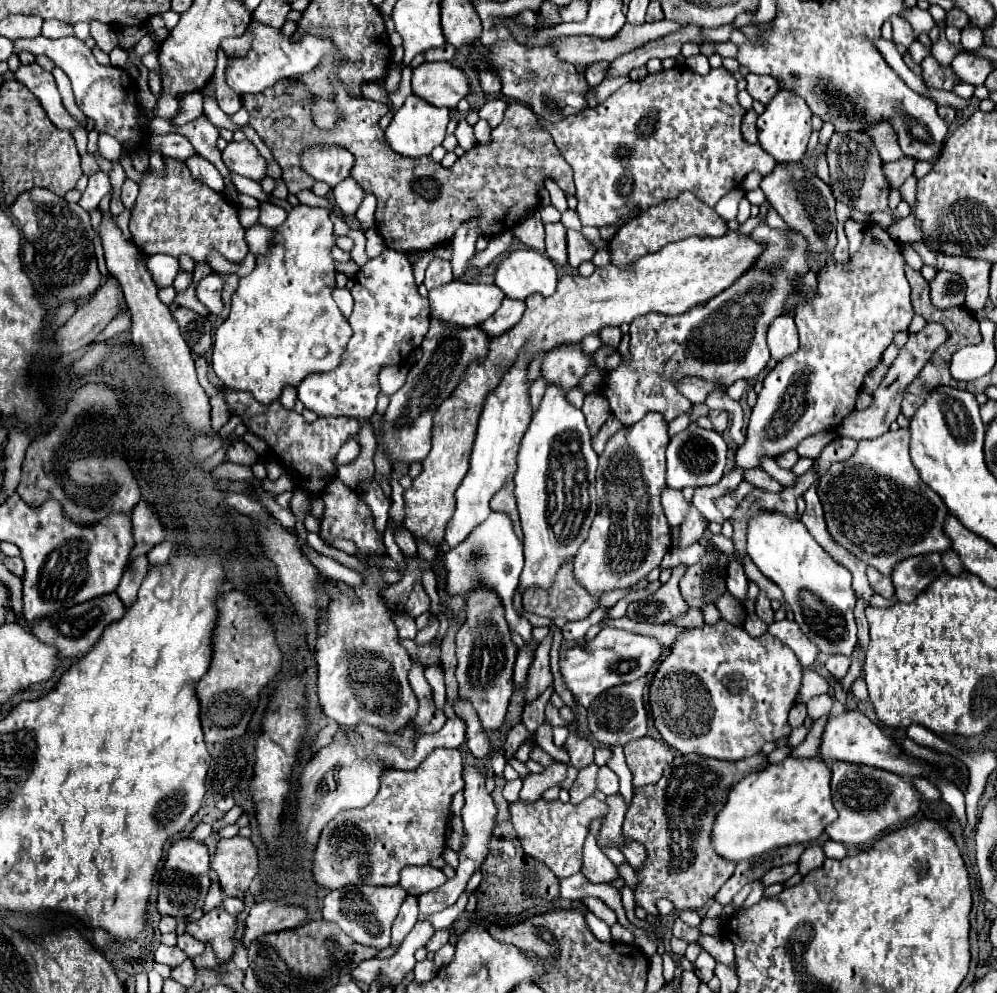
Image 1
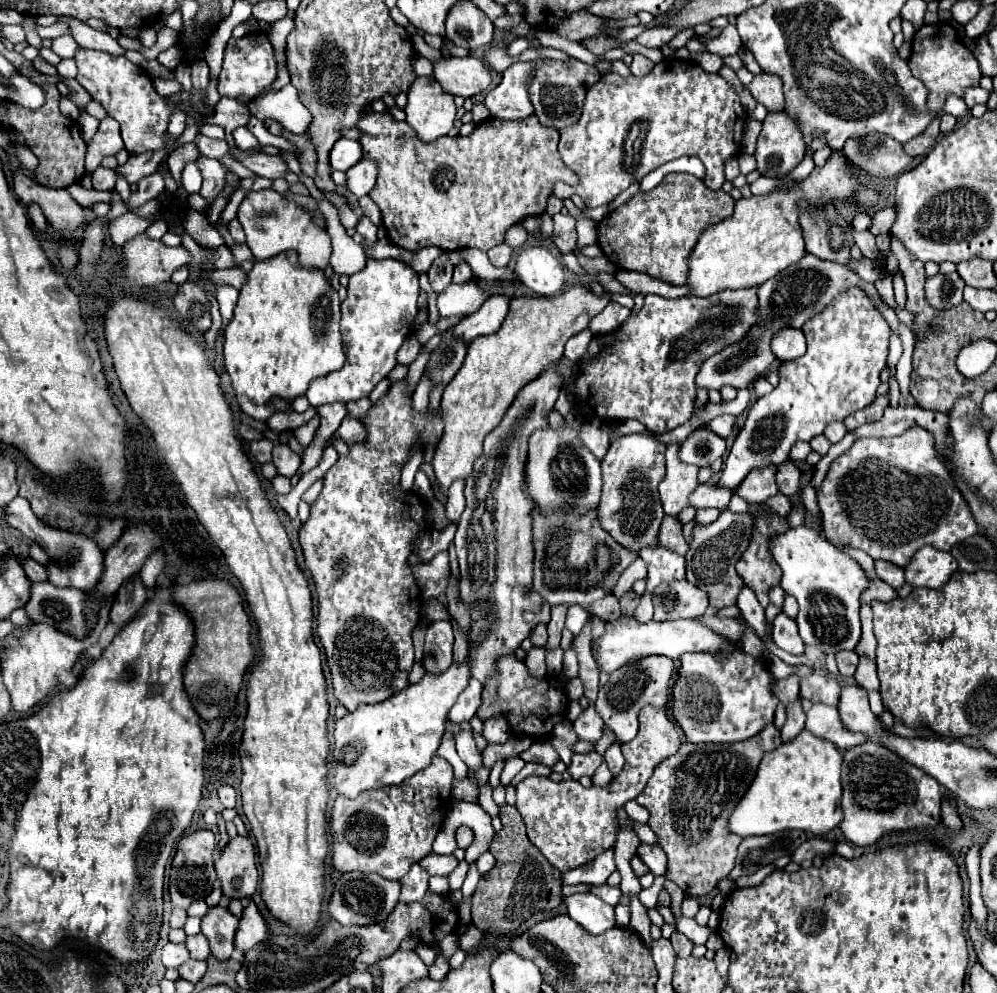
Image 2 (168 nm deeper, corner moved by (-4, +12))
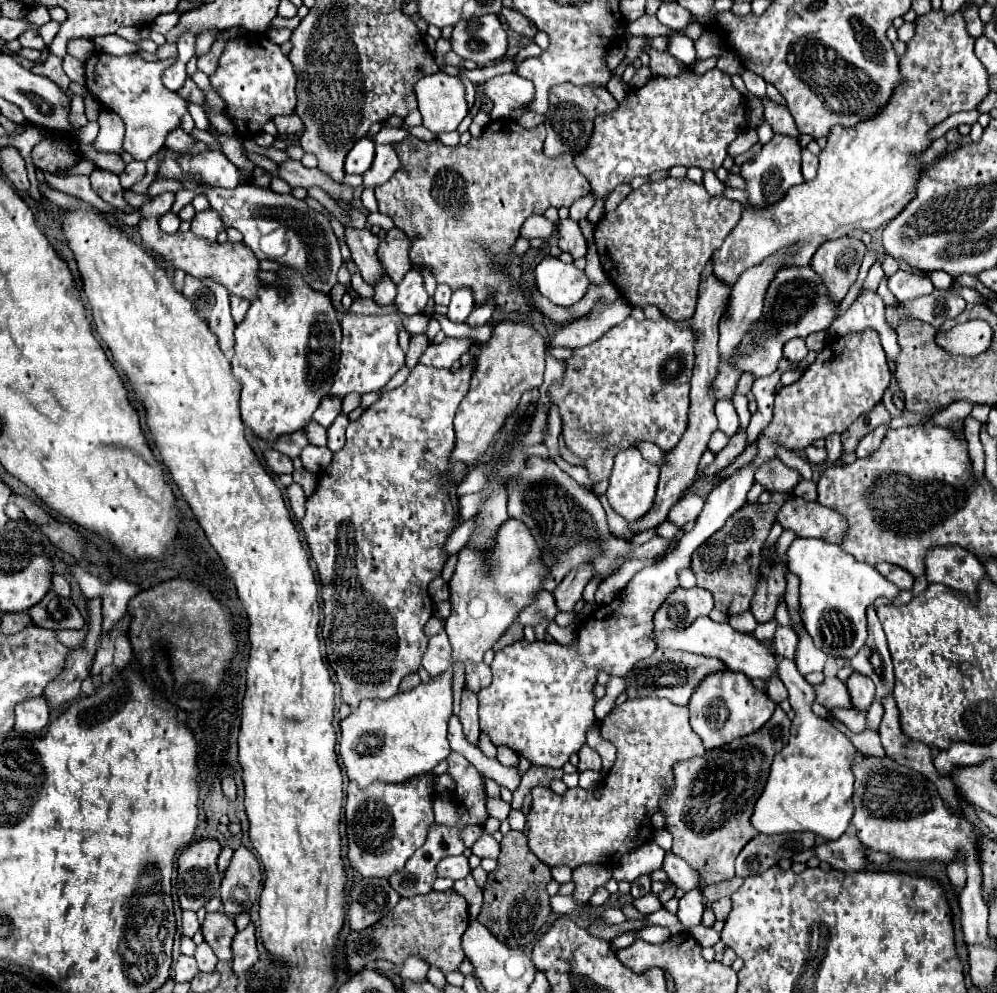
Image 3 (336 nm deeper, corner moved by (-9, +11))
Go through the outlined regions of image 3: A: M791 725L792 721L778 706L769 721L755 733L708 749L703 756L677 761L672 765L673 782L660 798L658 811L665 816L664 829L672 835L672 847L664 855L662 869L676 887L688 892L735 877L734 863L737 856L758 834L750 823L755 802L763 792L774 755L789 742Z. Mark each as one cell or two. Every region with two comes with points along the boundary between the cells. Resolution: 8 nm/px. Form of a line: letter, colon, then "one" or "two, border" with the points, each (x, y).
A: two, border (670, 850), (682, 858), (699, 876), (700, 887)

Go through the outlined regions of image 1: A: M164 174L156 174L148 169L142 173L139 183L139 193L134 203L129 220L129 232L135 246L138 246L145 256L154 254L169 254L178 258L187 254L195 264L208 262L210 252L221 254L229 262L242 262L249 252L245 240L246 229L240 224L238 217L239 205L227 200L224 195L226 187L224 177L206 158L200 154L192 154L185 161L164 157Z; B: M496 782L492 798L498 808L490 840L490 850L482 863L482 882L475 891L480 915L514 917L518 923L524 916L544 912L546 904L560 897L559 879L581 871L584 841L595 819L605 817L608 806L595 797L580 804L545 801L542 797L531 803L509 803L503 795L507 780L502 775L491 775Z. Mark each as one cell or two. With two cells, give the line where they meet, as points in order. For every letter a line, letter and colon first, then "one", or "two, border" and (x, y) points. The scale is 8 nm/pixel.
A: two, border (185, 161), (185, 165), (194, 177), (210, 188), (223, 193)
B: two, border (510, 803), (510, 820), (521, 847), (532, 857), (541, 861), (558, 879)

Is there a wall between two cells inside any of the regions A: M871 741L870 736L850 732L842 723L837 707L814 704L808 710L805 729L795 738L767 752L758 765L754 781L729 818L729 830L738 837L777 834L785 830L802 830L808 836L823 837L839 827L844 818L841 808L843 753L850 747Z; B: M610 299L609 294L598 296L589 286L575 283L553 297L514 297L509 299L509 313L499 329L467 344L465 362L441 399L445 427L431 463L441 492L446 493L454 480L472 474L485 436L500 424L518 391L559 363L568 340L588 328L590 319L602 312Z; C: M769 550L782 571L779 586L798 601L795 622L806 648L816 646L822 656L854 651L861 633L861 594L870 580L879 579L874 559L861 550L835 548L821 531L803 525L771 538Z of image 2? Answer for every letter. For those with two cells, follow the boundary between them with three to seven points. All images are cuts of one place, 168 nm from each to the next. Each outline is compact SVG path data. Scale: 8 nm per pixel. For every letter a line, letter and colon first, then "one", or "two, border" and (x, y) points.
A: two, border (805, 729), (829, 739), (842, 753)
B: one
C: two, border (842, 551), (845, 551), (870, 579)

